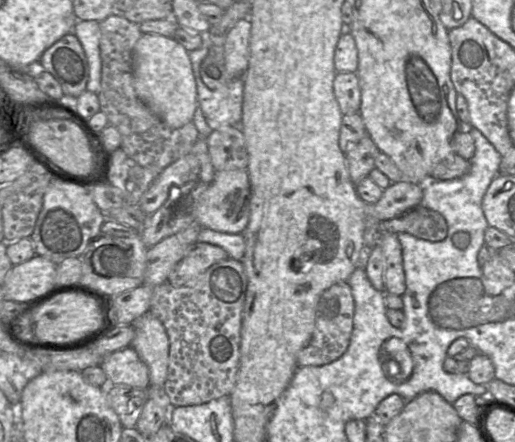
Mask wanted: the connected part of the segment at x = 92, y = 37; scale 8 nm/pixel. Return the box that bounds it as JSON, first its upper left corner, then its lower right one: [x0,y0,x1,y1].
[72,20,102,94]

